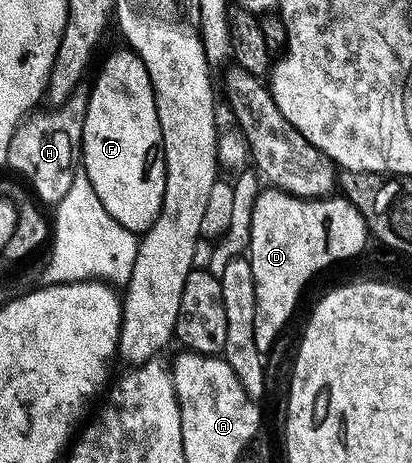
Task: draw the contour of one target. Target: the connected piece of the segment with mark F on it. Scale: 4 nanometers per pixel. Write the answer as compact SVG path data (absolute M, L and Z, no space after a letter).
M121 47L117 53L112 53L105 59L104 66L101 67L100 74L88 93L82 138L82 171L90 179L94 191L98 191L102 207L106 207L106 211L110 211L110 215L118 219L122 227L134 234L143 235L154 223L154 219L158 219L166 187L158 111L150 75L140 56L127 47Z

